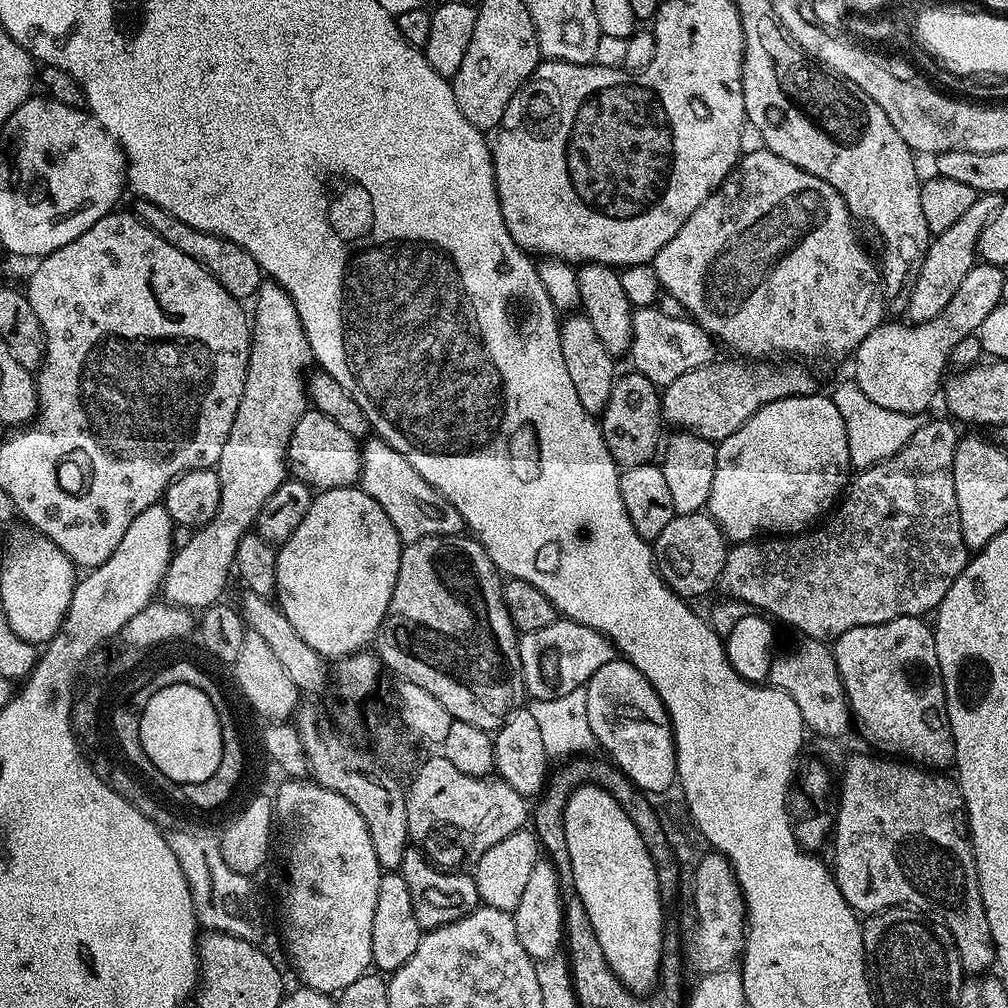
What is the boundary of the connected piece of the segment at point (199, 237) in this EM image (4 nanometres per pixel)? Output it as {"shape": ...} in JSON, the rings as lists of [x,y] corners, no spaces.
{"shape":[[[140,200],[137,205],[134,212],[140,217],[141,222],[150,226],[150,230],[154,230],[154,234],[166,238],[166,242],[170,242],[170,246],[182,250],[182,254],[186,254],[186,258],[194,258],[194,262],[201,264],[235,300],[248,302],[255,297],[262,283],[262,273],[258,262],[254,262],[254,258],[250,258],[250,254],[242,246],[238,246],[226,238],[218,238],[214,234],[194,230],[194,226],[186,226],[186,222],[174,218],[174,214],[166,214],[166,210],[154,206],[149,200]]]}

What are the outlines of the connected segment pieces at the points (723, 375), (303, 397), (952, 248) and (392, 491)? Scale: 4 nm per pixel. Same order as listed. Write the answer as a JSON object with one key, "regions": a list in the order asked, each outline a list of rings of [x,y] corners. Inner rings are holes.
{"regions":[[[[736,358],[703,364],[670,382],[662,392],[662,416],[680,430],[687,430],[713,442],[730,438],[734,430],[745,422],[763,404],[787,396],[810,396],[817,391],[816,376],[811,367],[800,362],[741,362]],[[748,364],[748,365],[744,365]],[[780,364],[780,365],[776,365]],[[804,367],[804,368],[803,368]]],[[[252,312],[250,316],[250,331],[252,333],[252,344],[248,347],[248,369],[246,370],[246,382],[242,390],[242,402],[238,402],[238,414],[234,414],[234,426],[230,426],[230,438],[226,438],[226,446],[222,446],[222,458],[218,458],[215,467],[220,489],[222,490],[222,498],[218,502],[218,514],[214,514],[214,518],[210,518],[208,524],[195,529],[189,535],[192,537],[189,538],[188,544],[182,545],[181,548],[179,545],[175,549],[173,558],[168,563],[168,573],[165,574],[162,585],[162,596],[167,603],[177,604],[189,610],[203,610],[208,605],[217,603],[223,597],[220,595],[223,594],[224,587],[228,584],[228,575],[231,577],[234,572],[238,542],[255,525],[258,518],[258,510],[262,510],[262,505],[266,503],[266,498],[270,498],[270,494],[274,494],[274,490],[278,490],[278,486],[282,486],[282,482],[289,479],[288,447],[290,446],[290,434],[294,434],[294,426],[298,426],[298,418],[302,418],[302,414],[309,411],[310,408],[310,401],[306,391],[306,371],[304,372],[304,367],[307,364],[311,365],[313,359],[310,342],[306,338],[306,330],[302,326],[302,318],[298,318],[298,316],[257,316]]],[[[977,195],[974,206],[950,226],[950,230],[942,230],[931,237],[928,252],[920,260],[920,268],[910,285],[908,296],[908,316],[907,319],[913,324],[930,322],[946,310],[950,298],[962,286],[962,278],[972,269],[972,265],[977,263],[978,253],[976,243],[982,234],[984,227],[990,222],[990,218],[1000,209],[1000,196]]],[[[368,438],[363,441],[360,450],[359,487],[363,488],[382,510],[386,510],[386,518],[394,526],[404,544],[413,544],[427,536],[459,536],[465,531],[464,519],[394,446],[385,440]]]]}

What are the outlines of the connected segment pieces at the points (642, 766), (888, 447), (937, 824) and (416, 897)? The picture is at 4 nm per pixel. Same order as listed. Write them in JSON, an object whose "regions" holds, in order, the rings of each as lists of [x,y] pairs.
{"regions":[[[[617,658],[606,662],[588,679],[586,718],[597,745],[605,748],[613,764],[636,783],[645,794],[664,792],[677,783],[676,743],[672,737],[672,724],[662,698],[646,682],[643,674],[629,661]]],[[[855,379],[844,380],[836,389],[830,392],[834,406],[838,406],[838,414],[842,414],[842,422],[846,422],[846,438],[850,446],[852,468],[863,470],[898,454],[910,438],[914,438],[914,430],[918,430],[926,423],[923,415],[898,414],[898,410],[886,410],[878,406],[862,394],[862,386],[856,384]]],[[[871,755],[850,757],[844,764],[844,781],[838,784],[838,807],[834,812],[834,875],[838,890],[842,890],[842,898],[846,898],[857,914],[875,914],[901,906],[913,910],[929,908],[934,915],[940,916],[939,923],[952,935],[965,973],[987,973],[995,965],[996,948],[992,945],[990,922],[986,922],[986,910],[982,906],[959,783],[951,775],[900,758]]],[[[415,846],[405,850],[398,871],[406,878],[406,887],[410,890],[411,900],[414,901],[414,918],[418,918],[421,929],[441,928],[481,907],[478,886],[471,875],[463,876],[463,871],[445,870],[433,864]]]]}

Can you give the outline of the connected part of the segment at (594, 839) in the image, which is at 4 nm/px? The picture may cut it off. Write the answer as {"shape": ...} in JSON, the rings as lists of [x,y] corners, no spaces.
{"shape":[[[587,783],[575,788],[566,802],[564,833],[576,897],[590,918],[590,926],[594,926],[594,934],[598,934],[608,970],[628,991],[651,993],[660,978],[666,904],[660,899],[660,879],[638,826],[626,818],[626,810],[608,791]]]}

